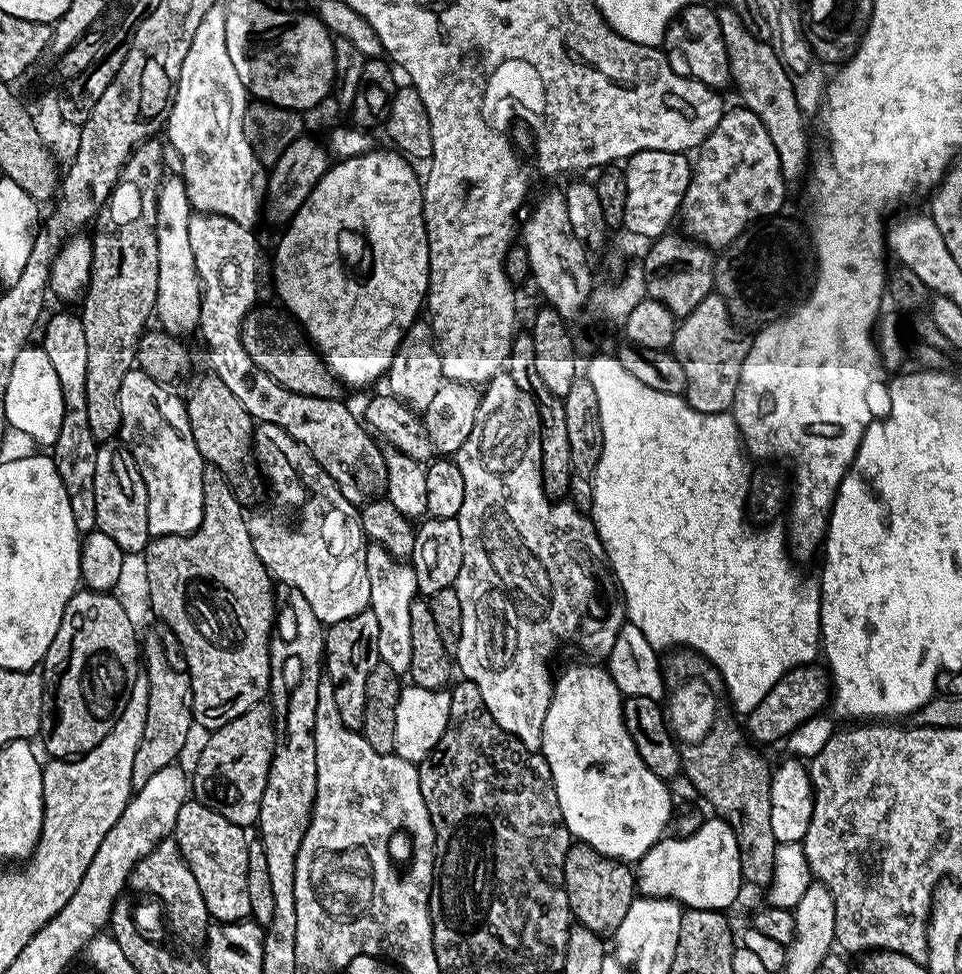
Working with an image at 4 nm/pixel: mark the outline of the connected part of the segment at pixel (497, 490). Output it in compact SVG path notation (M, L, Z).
M501 370L497 372L493 380L489 380L486 387L483 389L482 395L479 397L479 404L476 410L476 421L472 430L461 448L455 452L454 459L458 470L462 470L462 482L465 483L465 497L462 498L462 507L459 510L457 520L459 522L459 530L462 535L462 567L458 570L458 578L455 582L456 593L458 594L458 602L462 602L462 638L458 642L454 653L454 664L458 669L459 675L465 680L474 682L474 686L478 686L478 690L482 694L482 702L486 702L486 710L490 710L490 714L494 718L494 722L498 722L498 726L502 726L502 730L506 730L515 740L520 740L532 752L540 752L542 749L542 726L546 722L546 710L550 706L550 698L552 697L552 685L554 683L553 677L548 677L548 655L559 646L560 640L569 640L572 644L577 644L584 652L589 652L589 657L596 658L599 652L608 654L614 646L614 638L618 636L618 630L626 622L626 613L624 611L623 603L618 602L618 589L616 587L615 579L608 566L608 558L604 555L604 547L596 533L596 527L592 525L591 515L585 514L581 509L577 508L572 503L571 499L560 498L555 502L553 497L546 494L544 483L542 482L542 438L540 437L540 415L538 414L538 406L534 402L534 398L525 390L523 383L511 371Z

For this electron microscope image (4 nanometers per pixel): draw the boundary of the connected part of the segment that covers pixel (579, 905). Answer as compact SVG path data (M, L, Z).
M579 842L573 843L566 854L564 889L573 921L579 927L589 928L591 932L599 934L615 933L630 909L632 900L638 896L636 877L625 861L612 860Z

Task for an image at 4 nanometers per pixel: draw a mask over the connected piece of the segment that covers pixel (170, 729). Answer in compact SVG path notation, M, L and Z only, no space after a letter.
M148 636L145 640L143 637L142 674L148 680L150 702L146 702L146 727L142 729L142 742L138 742L138 754L134 754L133 789L146 786L146 782L150 782L150 777L158 774L158 770L177 763L176 755L187 746L188 735L194 729L192 683L188 681L187 671L177 668L168 661L164 644L158 637Z

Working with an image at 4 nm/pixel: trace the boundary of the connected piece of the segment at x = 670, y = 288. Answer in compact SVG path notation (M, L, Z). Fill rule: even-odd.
M672 235L657 236L647 245L648 253L642 259L642 267L647 299L662 302L666 310L670 310L677 318L683 318L698 306L698 302L702 302L702 298L713 295L716 279L714 252L687 235Z

